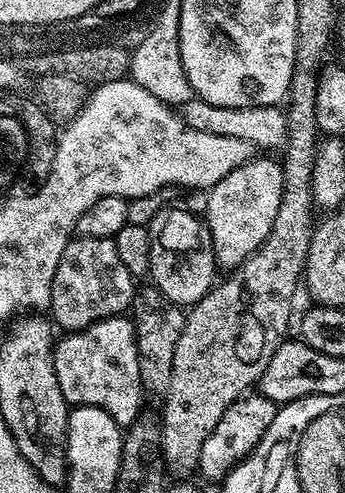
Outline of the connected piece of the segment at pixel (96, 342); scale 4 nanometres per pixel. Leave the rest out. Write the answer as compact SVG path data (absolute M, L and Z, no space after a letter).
M120 315L93 323L80 333L60 336L55 345L55 374L61 387L61 395L68 406L92 405L105 411L121 427L129 427L137 416L135 389L137 390L137 350L135 347L135 323L130 316Z

